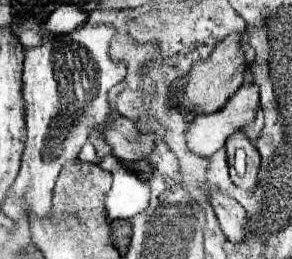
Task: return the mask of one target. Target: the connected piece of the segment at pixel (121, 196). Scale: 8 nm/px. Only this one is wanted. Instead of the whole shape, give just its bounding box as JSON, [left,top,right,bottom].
[100,155,150,221]

